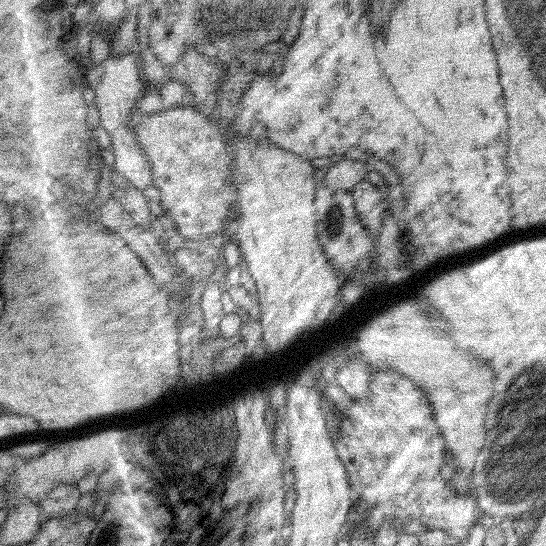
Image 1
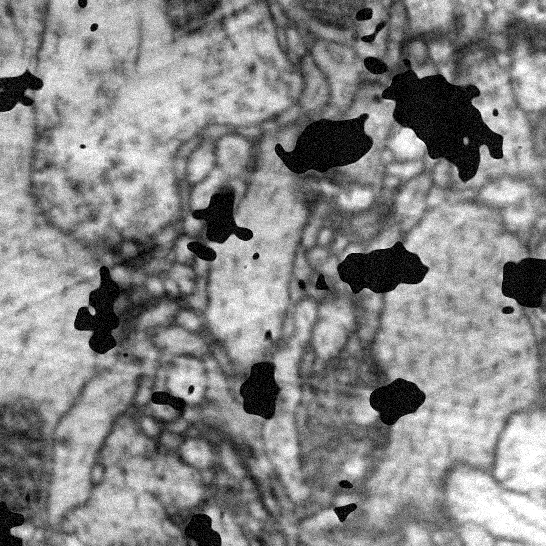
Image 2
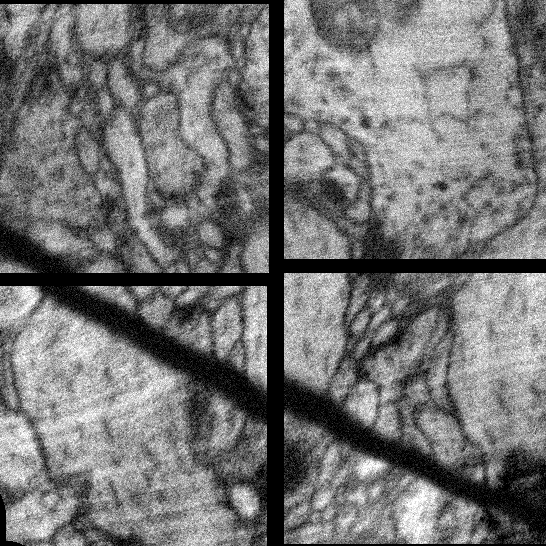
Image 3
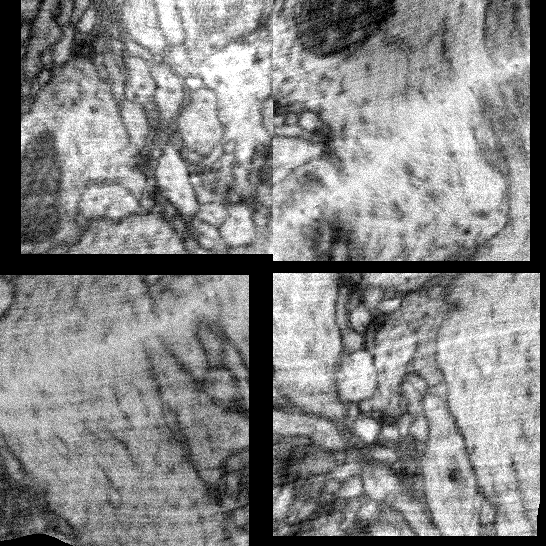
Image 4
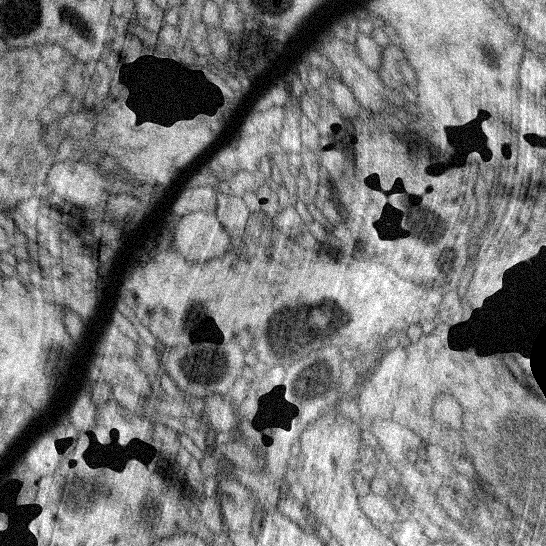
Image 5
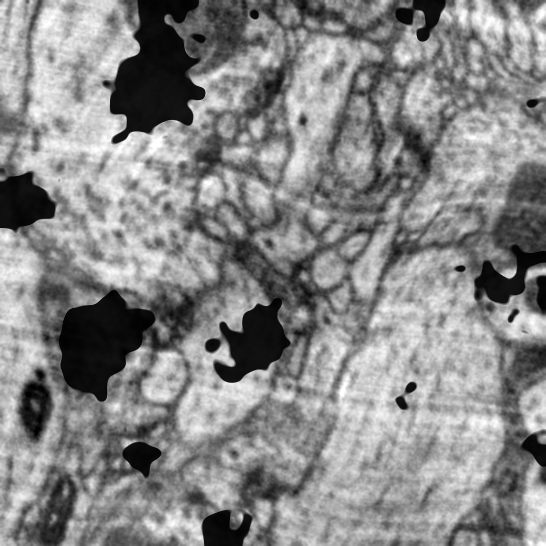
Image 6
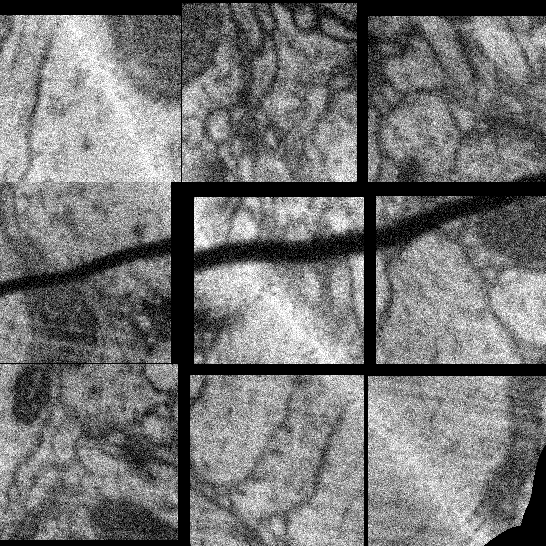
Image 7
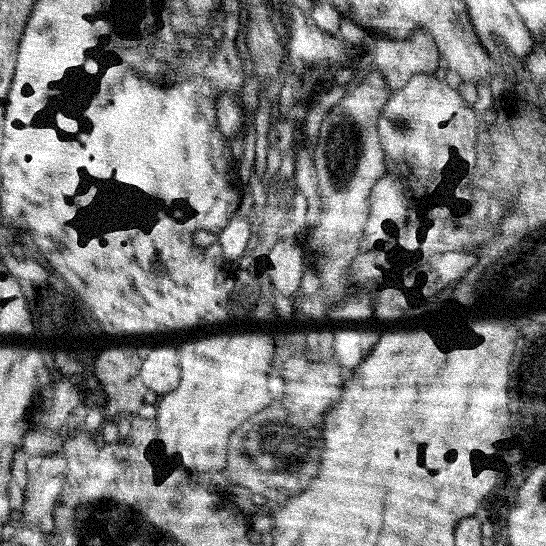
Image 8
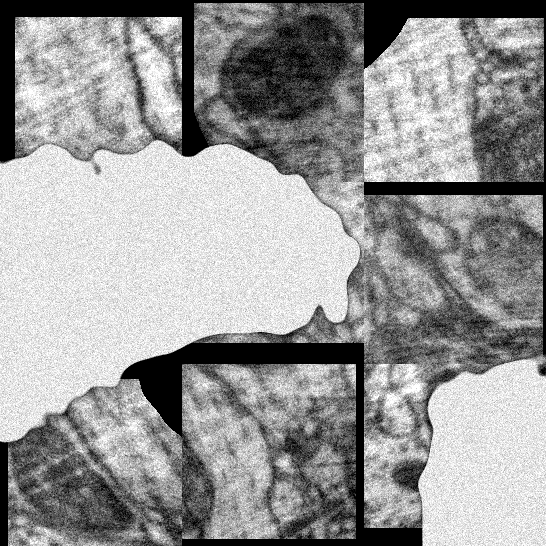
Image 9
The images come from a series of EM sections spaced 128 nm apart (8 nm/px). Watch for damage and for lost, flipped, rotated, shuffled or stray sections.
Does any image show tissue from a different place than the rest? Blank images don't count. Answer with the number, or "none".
5

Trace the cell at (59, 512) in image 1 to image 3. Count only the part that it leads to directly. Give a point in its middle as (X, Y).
(70, 543)

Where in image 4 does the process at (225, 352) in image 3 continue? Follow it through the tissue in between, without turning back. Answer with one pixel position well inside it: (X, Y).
(239, 74)

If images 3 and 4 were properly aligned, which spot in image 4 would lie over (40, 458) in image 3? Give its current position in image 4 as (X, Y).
(17, 454)

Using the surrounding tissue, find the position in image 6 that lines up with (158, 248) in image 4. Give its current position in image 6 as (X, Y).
(400, 281)

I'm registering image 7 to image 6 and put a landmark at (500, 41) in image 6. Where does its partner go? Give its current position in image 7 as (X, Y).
(514, 58)

